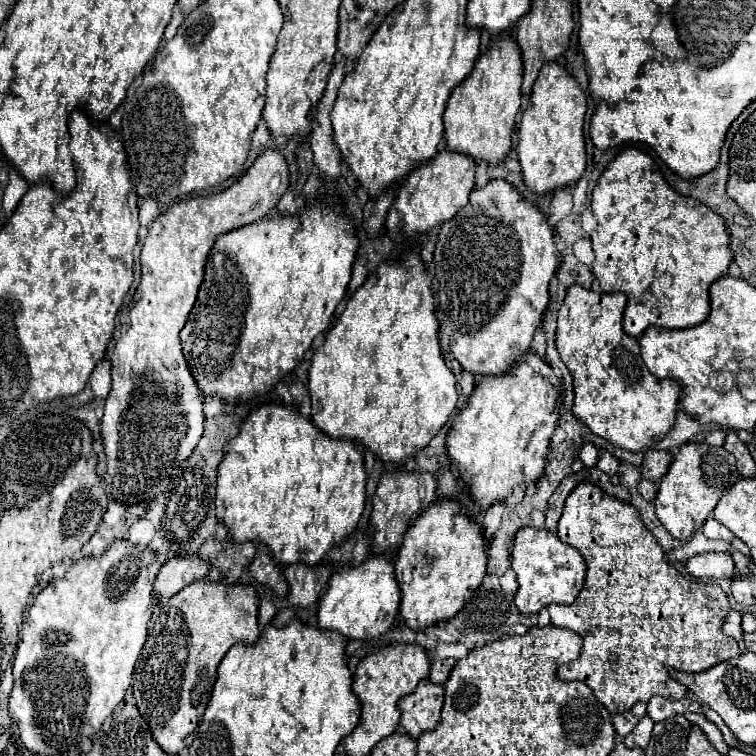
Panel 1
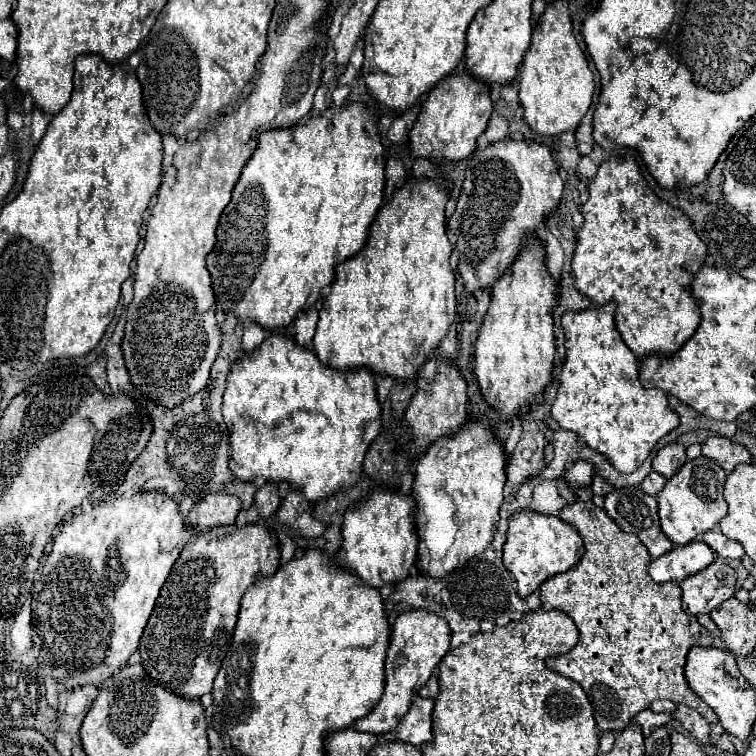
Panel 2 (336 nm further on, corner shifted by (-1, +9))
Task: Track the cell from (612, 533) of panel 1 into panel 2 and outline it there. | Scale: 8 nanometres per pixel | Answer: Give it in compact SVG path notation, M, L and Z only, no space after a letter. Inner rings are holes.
M575 501L559 511L559 519L573 525L585 545L585 555L567 573L559 573L541 585L539 599L557 611L569 611L579 629L579 643L563 657L547 659L547 667L577 681L587 693L595 707L595 721L601 731L623 731L629 721L655 699L671 699L673 703L683 703L697 709L709 723L717 721L717 715L707 703L703 703L683 679L683 665L687 653L693 645L713 645L713 637L705 627L699 625L695 615L687 615L681 609L681 587L673 583L655 583L647 571L651 563L649 551L643 543L621 531L621 527L611 521L605 509L597 507L593 501Z

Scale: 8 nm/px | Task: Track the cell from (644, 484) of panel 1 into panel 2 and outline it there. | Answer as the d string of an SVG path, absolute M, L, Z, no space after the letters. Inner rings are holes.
M651 471L647 477L645 477L645 481L641 483L641 489L645 491L645 493L649 493L649 495L657 495L659 491L661 491L661 487L667 483L667 479L663 477L663 475L659 475L659 473L655 473L655 471Z

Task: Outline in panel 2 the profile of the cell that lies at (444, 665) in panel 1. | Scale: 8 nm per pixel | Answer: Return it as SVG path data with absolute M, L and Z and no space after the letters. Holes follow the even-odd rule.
M433 673L429 677L429 681L419 689L419 695L421 697L433 697L433 699L439 695L439 675L437 673Z

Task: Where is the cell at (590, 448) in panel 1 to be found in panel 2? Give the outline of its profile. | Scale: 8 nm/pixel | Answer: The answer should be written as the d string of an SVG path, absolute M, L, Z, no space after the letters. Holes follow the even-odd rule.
M575 461L573 467L565 473L565 479L571 487L587 487L593 477L593 463L587 461Z

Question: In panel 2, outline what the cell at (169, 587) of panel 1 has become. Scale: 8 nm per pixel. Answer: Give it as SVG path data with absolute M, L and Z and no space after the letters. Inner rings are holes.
M217 491L217 493L209 493L201 503L197 503L187 517L187 525L201 533L201 531L209 531L213 527L219 525L233 525L235 517L241 509L241 503L237 497L229 495L227 491Z

